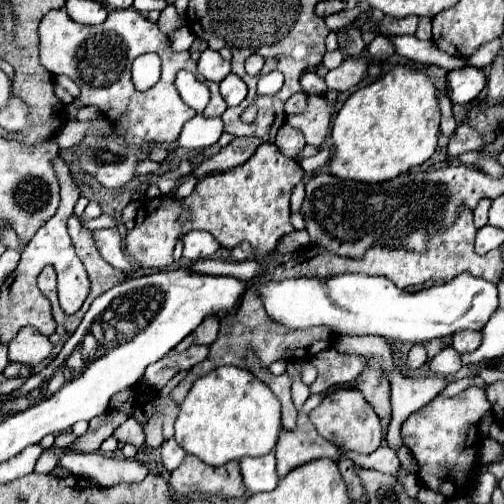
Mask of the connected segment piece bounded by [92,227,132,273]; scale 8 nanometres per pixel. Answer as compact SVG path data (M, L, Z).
M110 227L110 229L96 229L92 231L92 237L94 237L94 243L100 251L100 255L116 269L124 271L124 273L130 273L130 263L128 263L128 257L124 255L124 251L120 249L120 233L116 227Z

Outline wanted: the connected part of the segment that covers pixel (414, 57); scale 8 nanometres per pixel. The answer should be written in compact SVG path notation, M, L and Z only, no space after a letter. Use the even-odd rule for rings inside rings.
M402 35L402 37L390 37L394 41L396 53L402 57L408 57L410 61L424 63L424 65L438 65L446 71L468 67L468 61L462 57L448 57L446 53L440 53L440 49L434 49L432 41L420 41L414 35Z

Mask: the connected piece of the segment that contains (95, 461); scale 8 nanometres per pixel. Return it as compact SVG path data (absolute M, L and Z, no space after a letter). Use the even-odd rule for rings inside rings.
M62 451L60 453L60 467L68 469L72 475L90 475L102 487L114 487L118 483L140 483L148 475L148 469L130 459L114 459L98 453L76 453L76 451Z

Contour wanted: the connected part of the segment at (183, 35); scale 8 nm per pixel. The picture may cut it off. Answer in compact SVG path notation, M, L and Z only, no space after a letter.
M176 29L176 31L172 31L168 35L168 39L172 43L172 49L176 49L176 51L188 51L190 45L192 45L192 41L196 37L194 37L194 33L190 29Z

